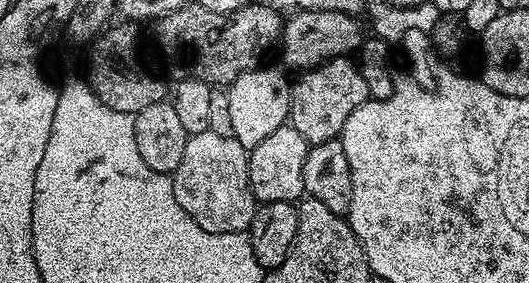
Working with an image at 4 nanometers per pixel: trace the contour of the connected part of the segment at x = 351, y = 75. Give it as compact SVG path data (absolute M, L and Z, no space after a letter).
M348 56L332 57L330 61L322 63L309 70L306 70L300 77L294 80L291 89L291 116L290 124L294 126L299 134L307 141L309 145L334 140L345 125L345 120L349 115L364 104L369 99L368 84L360 75L358 66Z

